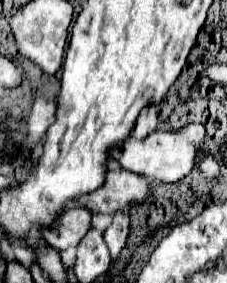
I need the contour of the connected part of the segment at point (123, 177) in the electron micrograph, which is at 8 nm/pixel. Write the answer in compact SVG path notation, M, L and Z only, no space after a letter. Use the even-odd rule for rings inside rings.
M116 166L108 168L106 180L96 192L80 196L76 202L94 214L112 214L118 210L128 210L130 202L142 202L146 196L150 196L150 182L144 176Z

